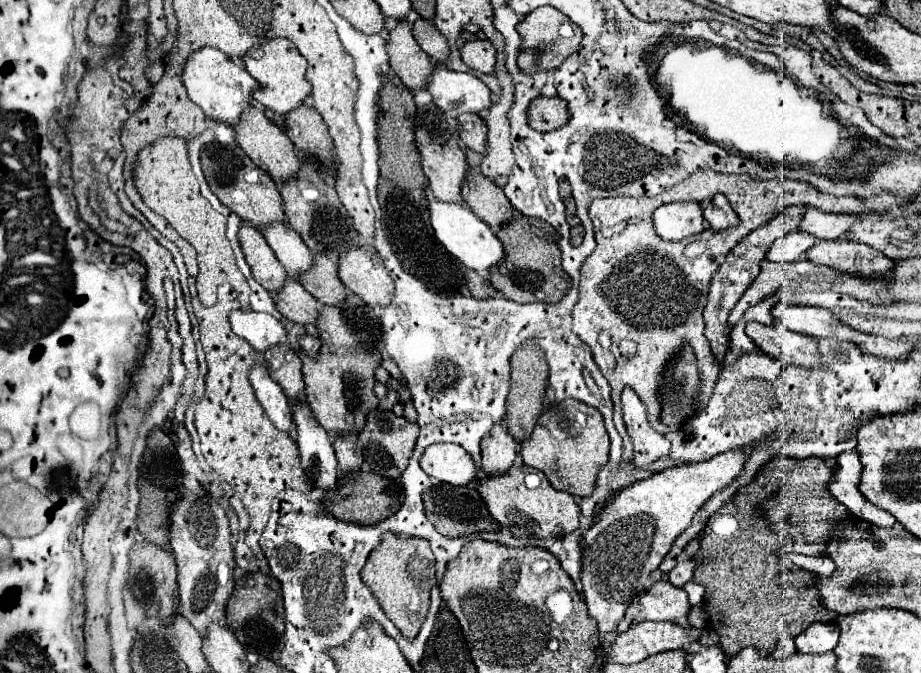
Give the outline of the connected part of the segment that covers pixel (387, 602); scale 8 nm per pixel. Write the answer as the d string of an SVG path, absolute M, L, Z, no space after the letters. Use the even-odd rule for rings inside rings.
M388 532L382 536L380 546L368 556L368 562L360 574L364 584L368 584L374 592L386 616L400 628L406 638L414 638L428 612L430 588L436 584L434 554L430 550L430 542L416 536L404 538Z

